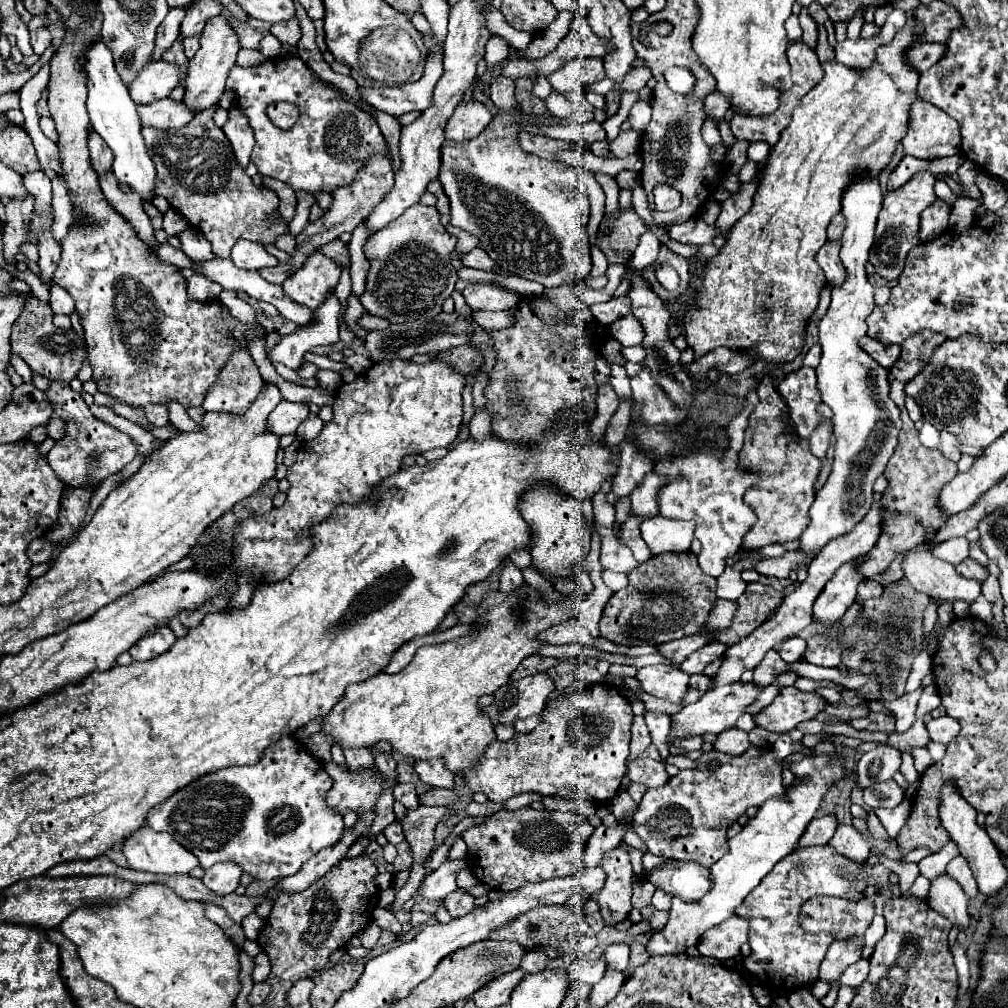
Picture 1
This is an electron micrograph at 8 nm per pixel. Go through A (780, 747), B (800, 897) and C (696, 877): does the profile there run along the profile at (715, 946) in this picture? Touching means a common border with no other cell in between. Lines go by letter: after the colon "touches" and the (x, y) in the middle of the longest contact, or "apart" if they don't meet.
A: apart
B: touches (749, 924)
C: apart

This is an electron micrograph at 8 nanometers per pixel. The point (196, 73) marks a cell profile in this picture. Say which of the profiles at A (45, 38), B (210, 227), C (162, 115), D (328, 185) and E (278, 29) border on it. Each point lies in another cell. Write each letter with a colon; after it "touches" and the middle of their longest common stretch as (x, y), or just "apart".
A: apart
B: touches (205, 109)
C: touches (188, 108)
D: touches (227, 75)
E: apart

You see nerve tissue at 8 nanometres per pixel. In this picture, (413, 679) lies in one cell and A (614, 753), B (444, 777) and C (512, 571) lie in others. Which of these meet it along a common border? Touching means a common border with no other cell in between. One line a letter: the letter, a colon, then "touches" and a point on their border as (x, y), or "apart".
A: touches (481, 759)
B: touches (443, 764)
C: touches (512, 593)

